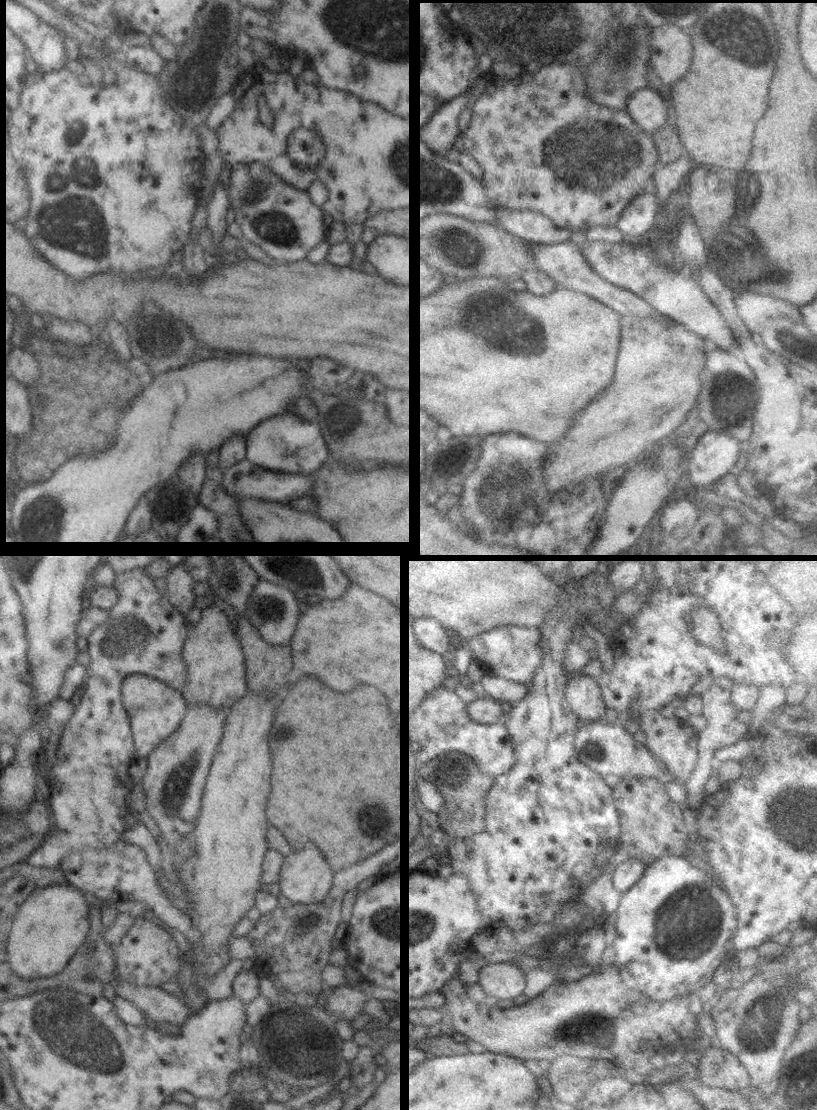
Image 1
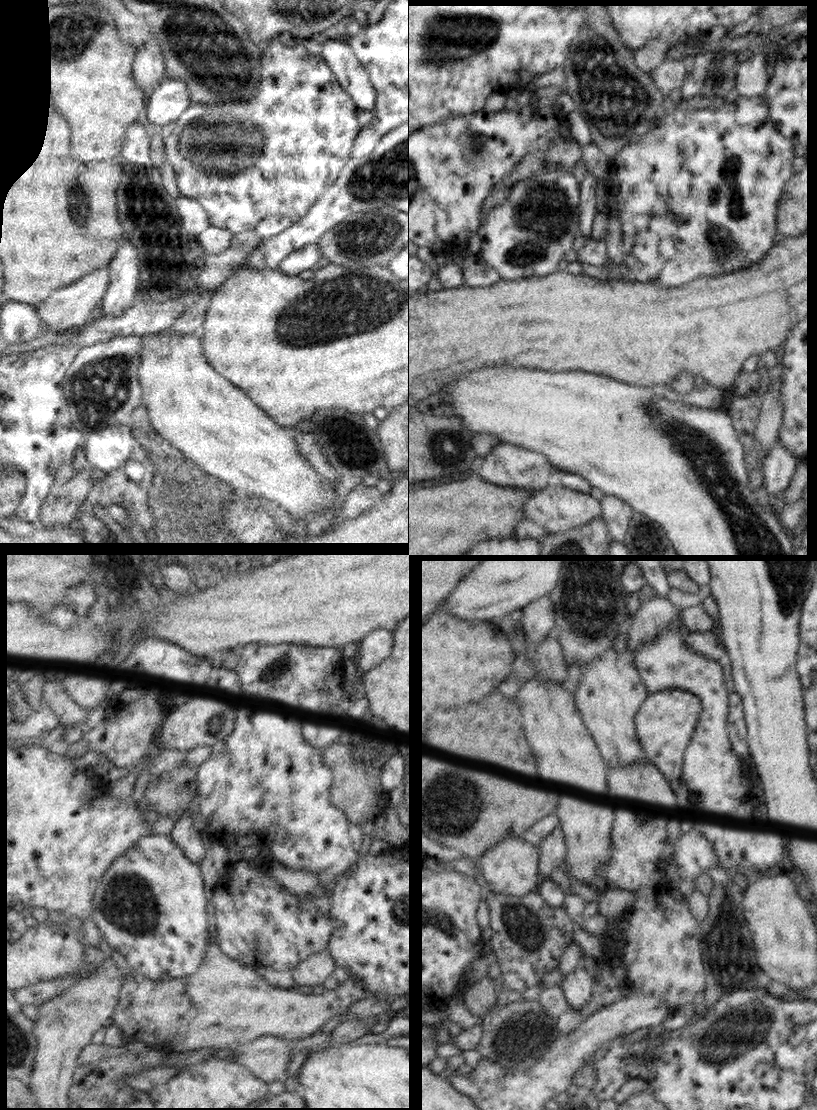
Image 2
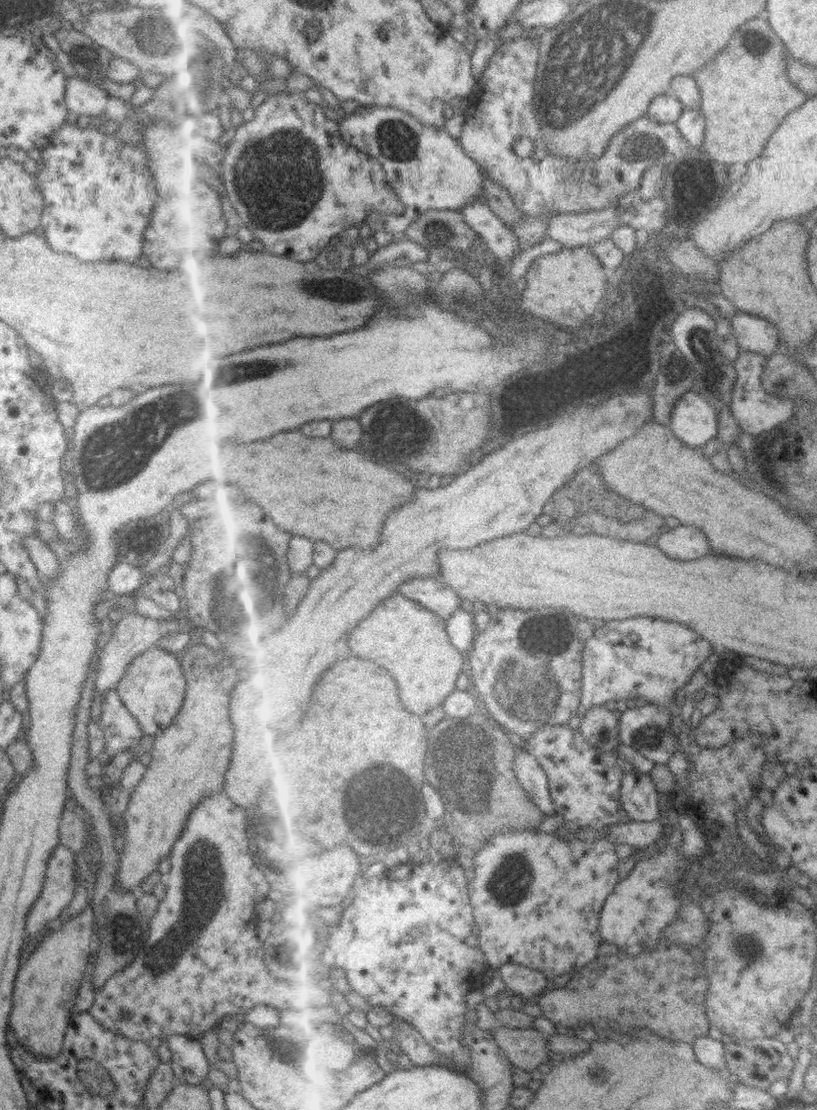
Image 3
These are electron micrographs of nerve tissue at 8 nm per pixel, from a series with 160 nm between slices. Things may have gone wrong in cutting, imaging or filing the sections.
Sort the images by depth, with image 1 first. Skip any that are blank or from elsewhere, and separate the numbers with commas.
1, 2, 3

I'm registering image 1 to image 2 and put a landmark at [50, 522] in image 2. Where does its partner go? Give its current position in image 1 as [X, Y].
[773, 519]

